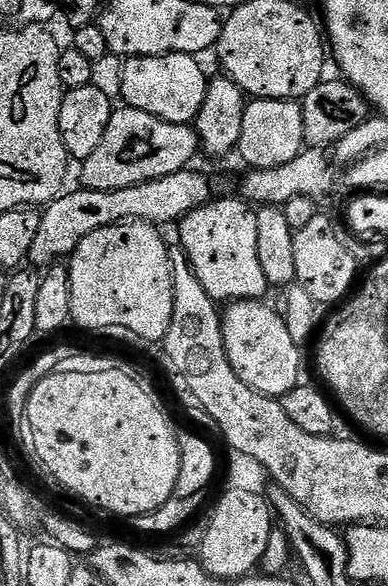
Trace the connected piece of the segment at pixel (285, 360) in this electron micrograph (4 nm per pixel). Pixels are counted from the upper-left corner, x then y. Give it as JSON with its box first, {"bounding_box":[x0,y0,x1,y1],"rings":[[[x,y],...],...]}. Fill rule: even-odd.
{"bounding_box":[222,300,301,400],"rings":[[[252,300],[250,302],[233,302],[222,311],[223,339],[225,340],[225,352],[229,356],[229,364],[233,372],[249,388],[253,388],[258,394],[264,394],[270,398],[279,400],[284,394],[288,394],[294,386],[300,385],[299,378],[299,354],[301,348],[293,344],[289,336],[289,328],[285,328],[285,320],[278,309],[266,306],[266,301]]]}

